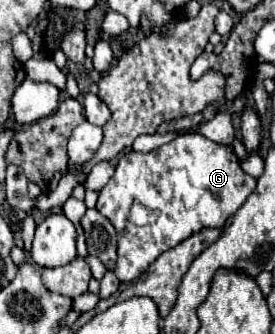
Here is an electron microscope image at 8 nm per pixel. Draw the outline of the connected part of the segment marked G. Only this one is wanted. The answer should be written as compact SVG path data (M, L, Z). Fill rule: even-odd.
M198 132L180 134L172 142L162 144L156 150L146 152L146 154L134 152L134 150L122 154L118 158L114 176L100 190L98 202L96 202L96 210L114 224L116 234L118 234L118 262L116 262L114 274L122 282L136 280L138 276L142 276L146 272L146 268L162 252L174 248L176 244L180 244L188 236L200 232L202 228L224 226L226 220L244 204L248 194L254 192L254 188L256 188L256 178L252 178L250 174L242 172L240 160L234 154L232 146L216 144L216 142L208 140L206 136L202 136ZM134 202L142 202L154 214L154 222L152 224L136 226L136 224L130 222L130 208L132 208Z

